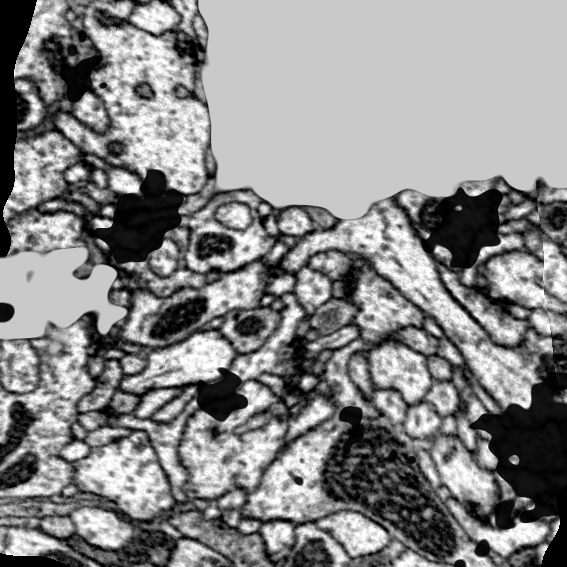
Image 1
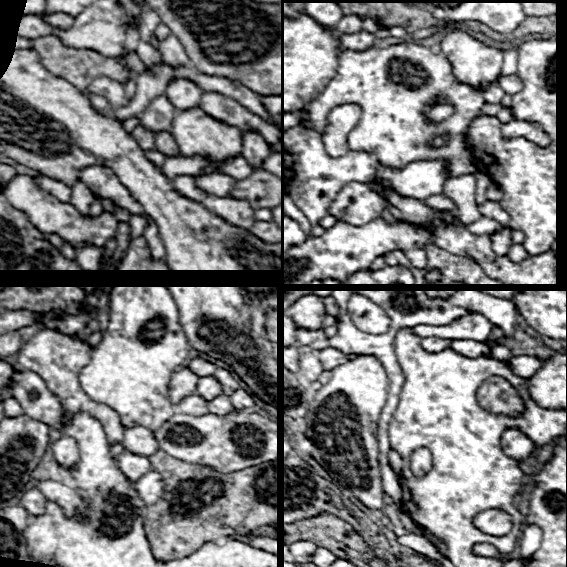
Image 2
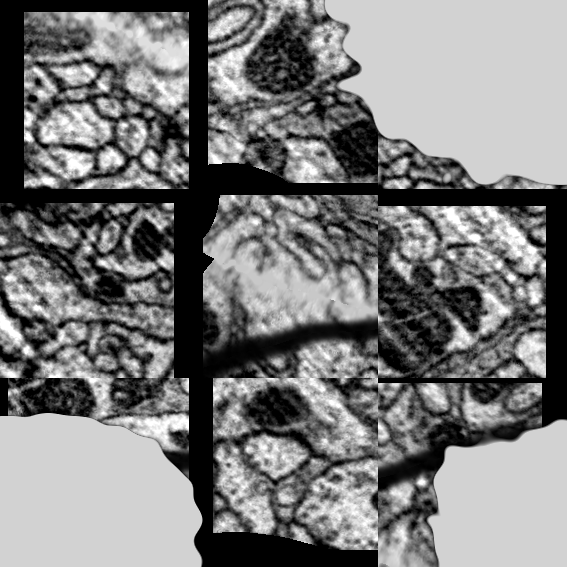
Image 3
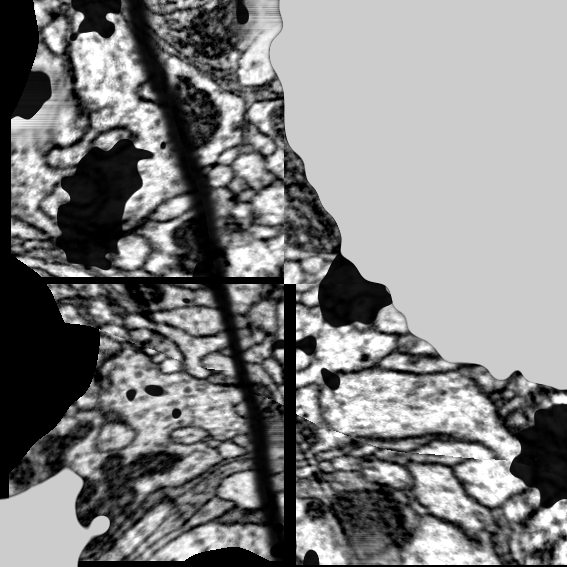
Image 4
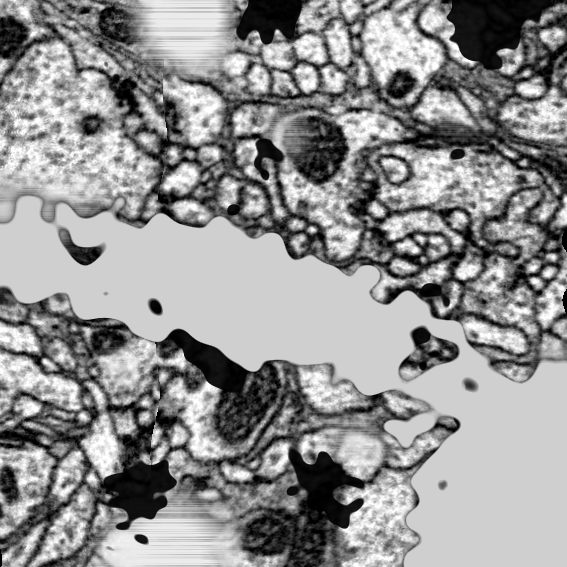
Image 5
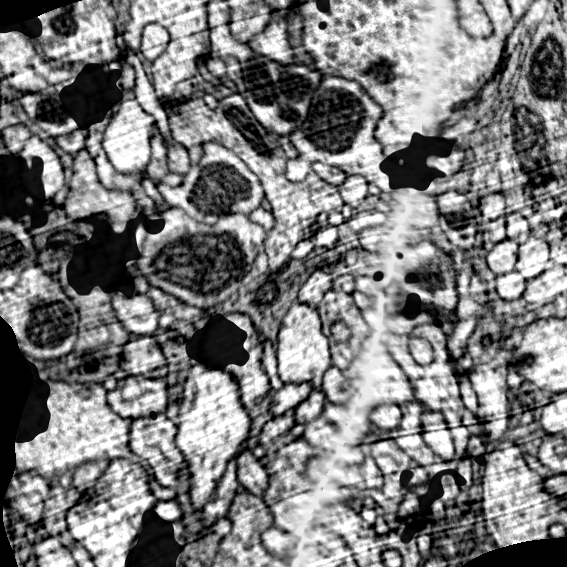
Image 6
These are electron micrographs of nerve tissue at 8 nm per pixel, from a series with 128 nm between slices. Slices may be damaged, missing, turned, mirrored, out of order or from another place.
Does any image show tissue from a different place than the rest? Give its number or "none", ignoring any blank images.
none

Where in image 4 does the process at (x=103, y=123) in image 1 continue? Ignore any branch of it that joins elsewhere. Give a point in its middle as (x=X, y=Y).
(x=69, y=124)

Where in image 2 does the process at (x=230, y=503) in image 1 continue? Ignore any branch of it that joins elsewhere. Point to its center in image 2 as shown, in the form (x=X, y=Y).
(x=359, y=40)

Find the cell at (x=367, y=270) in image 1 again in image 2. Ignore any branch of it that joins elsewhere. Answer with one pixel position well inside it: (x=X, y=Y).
(x=221, y=185)

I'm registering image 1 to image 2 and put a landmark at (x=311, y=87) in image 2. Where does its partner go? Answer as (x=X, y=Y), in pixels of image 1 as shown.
(x=289, y=438)

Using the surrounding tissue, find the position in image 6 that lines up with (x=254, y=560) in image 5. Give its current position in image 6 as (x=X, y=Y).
(x=18, y=319)

